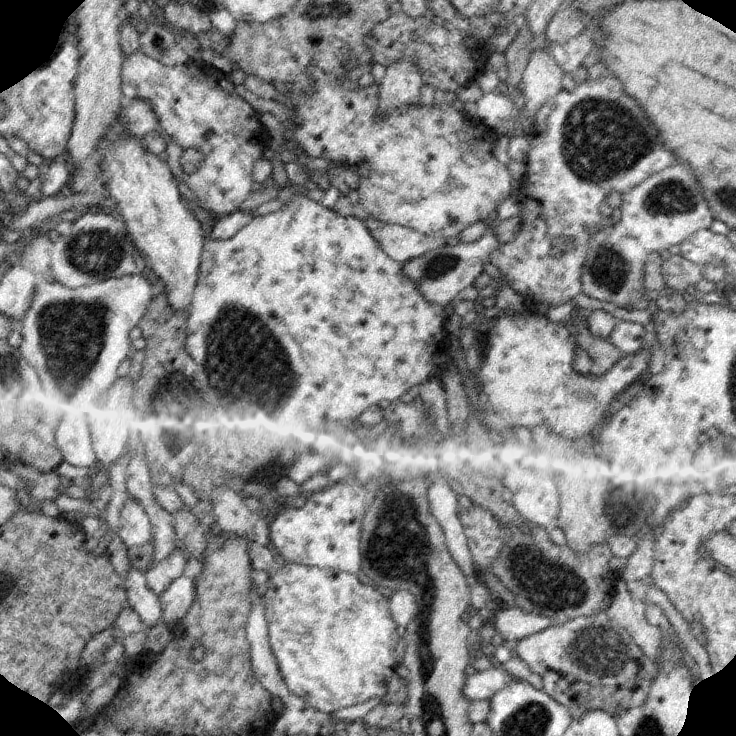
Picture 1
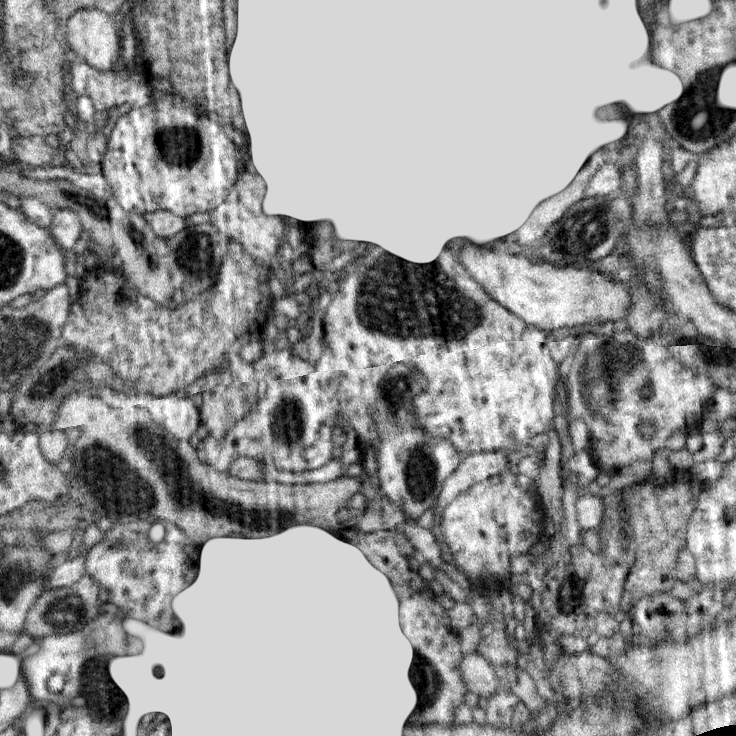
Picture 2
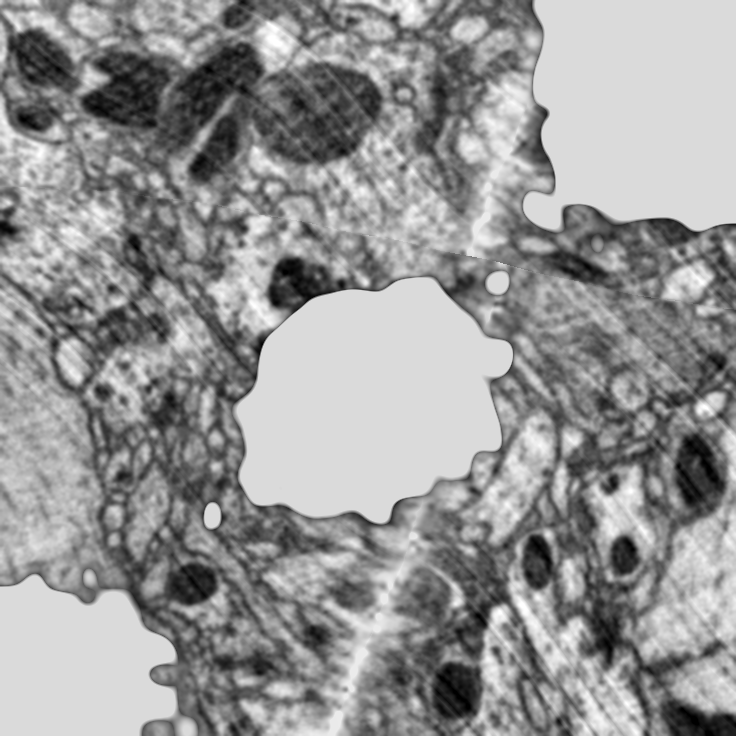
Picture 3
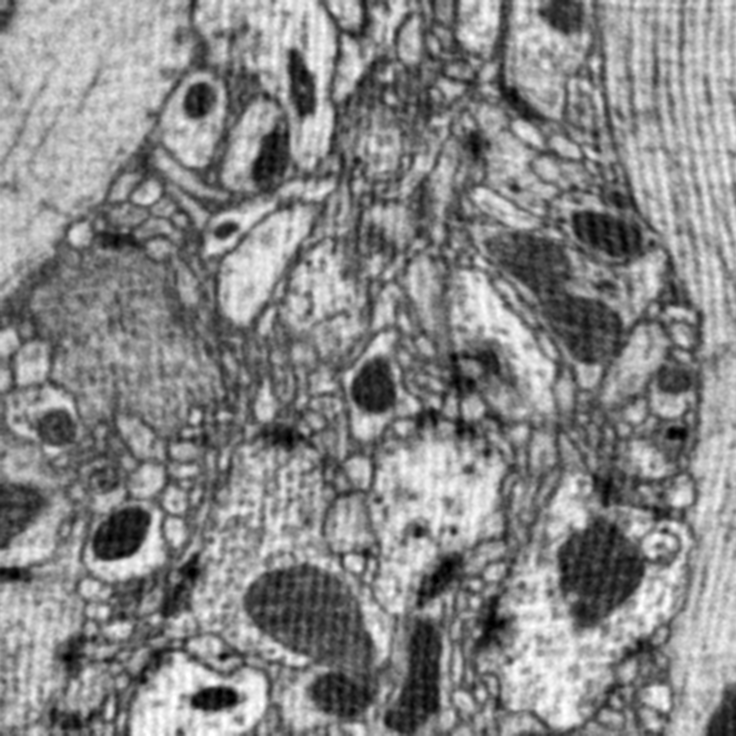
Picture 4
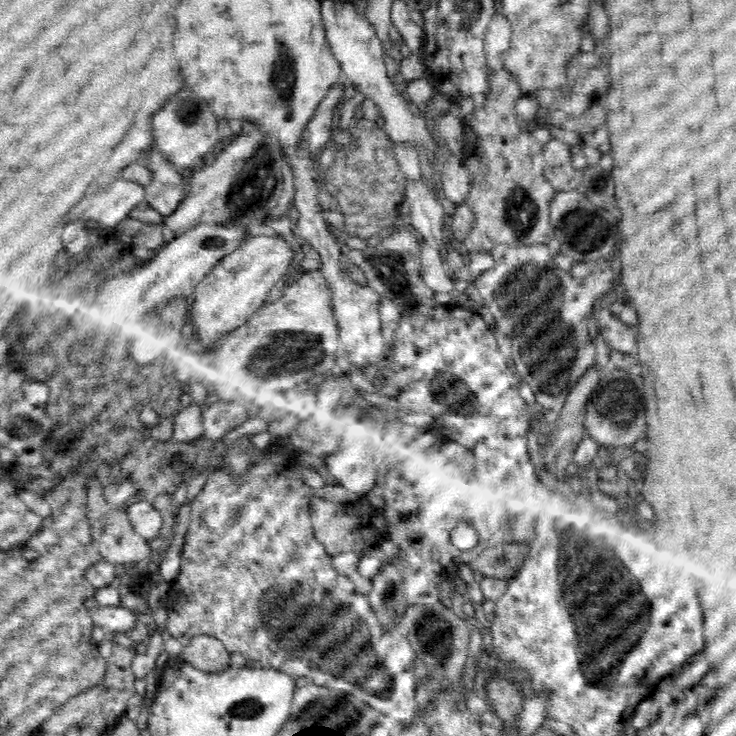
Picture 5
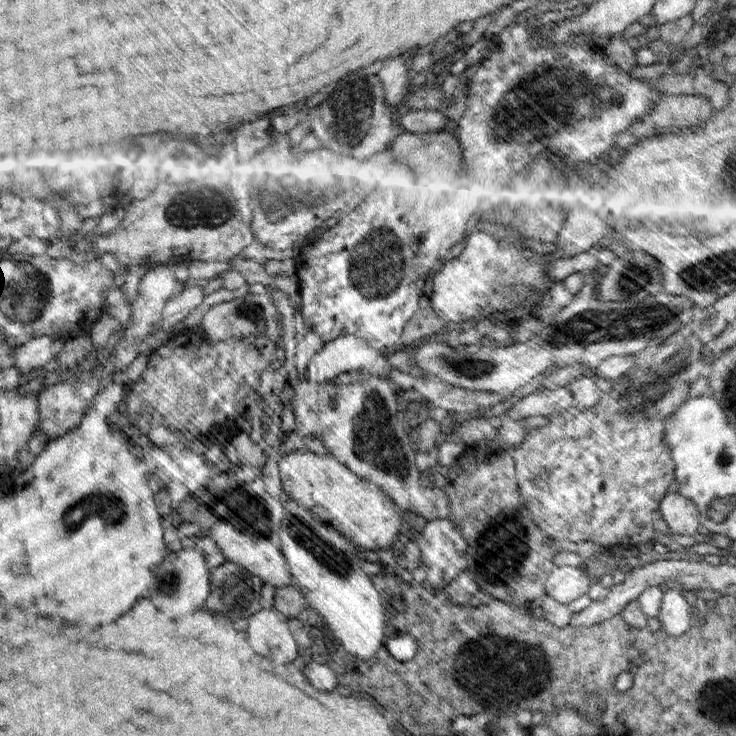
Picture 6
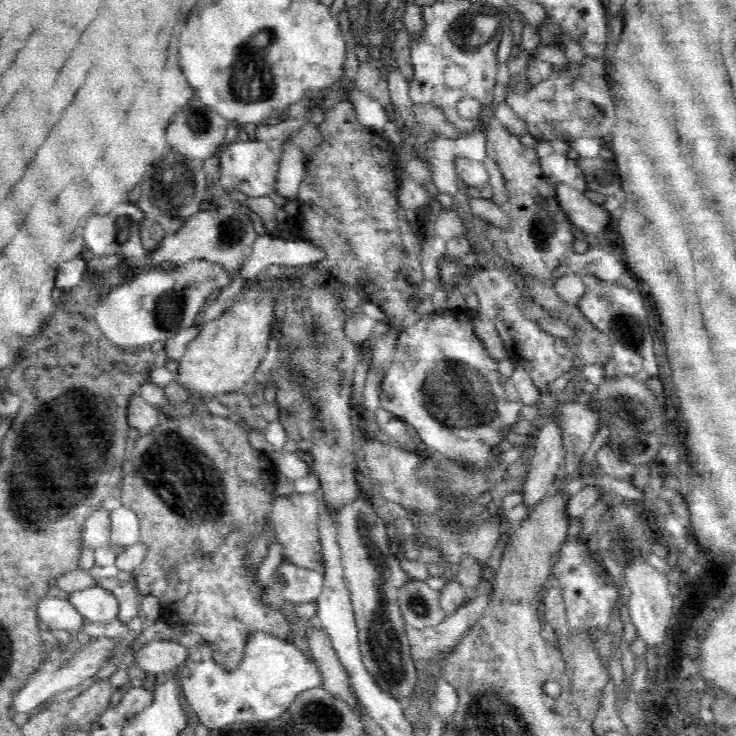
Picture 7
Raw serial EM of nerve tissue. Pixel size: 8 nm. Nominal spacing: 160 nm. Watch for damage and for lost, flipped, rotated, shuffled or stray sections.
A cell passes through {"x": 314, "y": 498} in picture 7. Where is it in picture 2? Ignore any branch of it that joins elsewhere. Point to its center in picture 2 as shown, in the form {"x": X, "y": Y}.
{"x": 240, "y": 393}

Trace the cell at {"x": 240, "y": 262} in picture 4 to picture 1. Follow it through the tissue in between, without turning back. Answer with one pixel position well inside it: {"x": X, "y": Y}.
{"x": 170, "y": 240}

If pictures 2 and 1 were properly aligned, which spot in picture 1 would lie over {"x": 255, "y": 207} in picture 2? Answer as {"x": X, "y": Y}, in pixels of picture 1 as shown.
{"x": 314, "y": 541}

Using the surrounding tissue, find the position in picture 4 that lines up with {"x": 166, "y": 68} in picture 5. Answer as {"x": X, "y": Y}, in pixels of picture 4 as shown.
{"x": 170, "y": 69}

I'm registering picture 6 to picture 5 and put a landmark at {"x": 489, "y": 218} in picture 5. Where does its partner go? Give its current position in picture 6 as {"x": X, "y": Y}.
{"x": 202, "y": 240}

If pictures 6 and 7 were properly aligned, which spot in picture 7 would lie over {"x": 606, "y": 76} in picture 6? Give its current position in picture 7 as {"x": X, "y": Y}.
{"x": 614, "y": 653}

